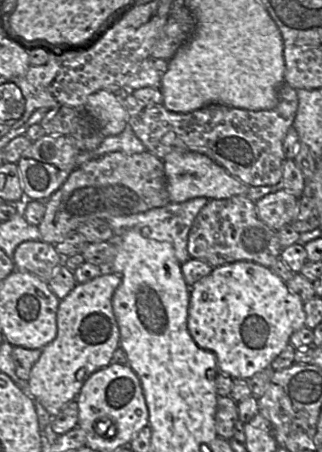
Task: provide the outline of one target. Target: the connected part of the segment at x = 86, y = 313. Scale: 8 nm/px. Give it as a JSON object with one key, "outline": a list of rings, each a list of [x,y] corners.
{"outline":[[[103,271],[92,280],[77,283],[70,293],[60,300],[56,314],[56,338],[41,349],[41,356],[33,365],[27,381],[27,393],[40,402],[52,417],[68,402],[76,400],[83,384],[94,372],[112,363],[113,353],[120,345],[120,331],[112,307],[112,298],[120,282],[119,275]]]}

